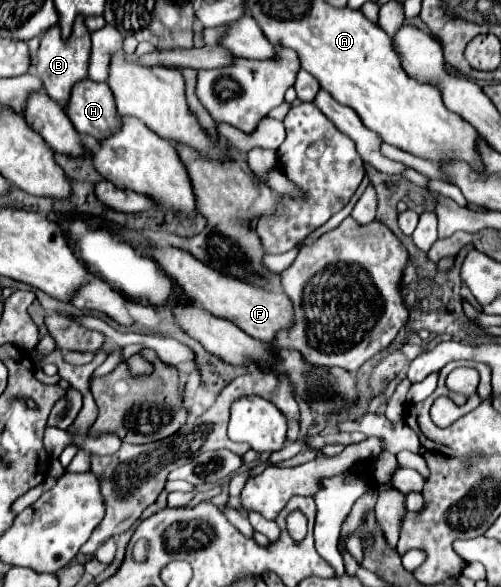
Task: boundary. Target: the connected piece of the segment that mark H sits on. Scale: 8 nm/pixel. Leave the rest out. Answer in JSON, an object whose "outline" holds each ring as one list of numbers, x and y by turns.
{"outline":[[89,78,73,86,65,114,79,134,89,134,97,140,115,132,115,116,119,116,111,88,105,82,93,82]]}

